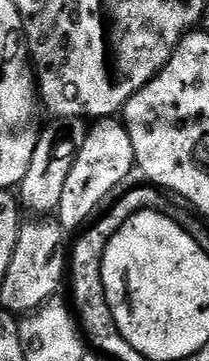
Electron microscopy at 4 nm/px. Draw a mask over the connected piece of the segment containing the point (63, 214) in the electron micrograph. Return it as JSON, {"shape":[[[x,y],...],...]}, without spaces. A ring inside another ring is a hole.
{"shape":[[[102,118],[91,123],[84,146],[80,146],[80,154],[72,166],[72,174],[68,174],[68,182],[64,182],[64,194],[60,194],[56,209],[58,223],[66,230],[81,229],[95,215],[93,212],[109,198],[110,191],[135,168],[132,138],[128,138],[128,130],[121,119]]]}

